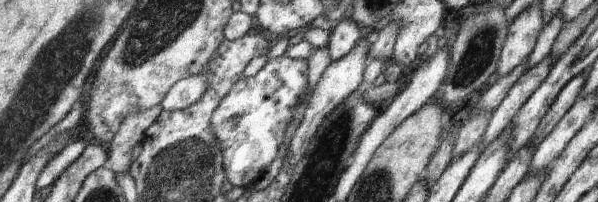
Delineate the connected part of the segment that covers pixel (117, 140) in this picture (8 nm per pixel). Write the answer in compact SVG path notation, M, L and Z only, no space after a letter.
M158 105L150 110L140 110L138 114L126 116L120 125L120 130L110 141L108 146L108 160L104 163L104 168L110 169L118 174L129 174L130 164L132 164L132 148L144 138L144 132L155 122L158 116L164 112Z

